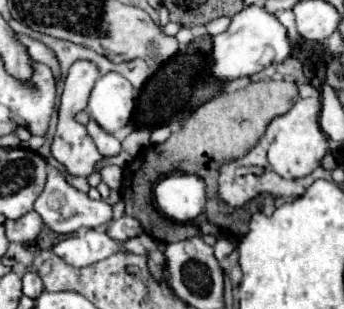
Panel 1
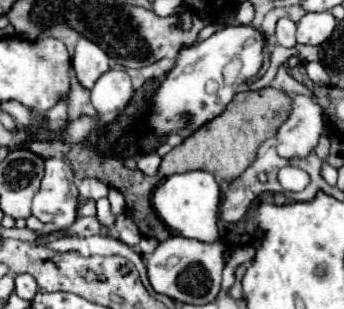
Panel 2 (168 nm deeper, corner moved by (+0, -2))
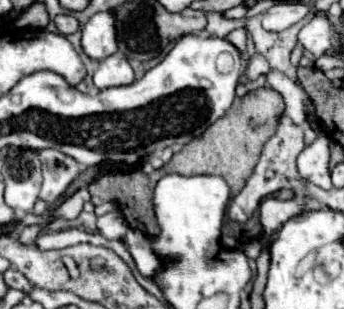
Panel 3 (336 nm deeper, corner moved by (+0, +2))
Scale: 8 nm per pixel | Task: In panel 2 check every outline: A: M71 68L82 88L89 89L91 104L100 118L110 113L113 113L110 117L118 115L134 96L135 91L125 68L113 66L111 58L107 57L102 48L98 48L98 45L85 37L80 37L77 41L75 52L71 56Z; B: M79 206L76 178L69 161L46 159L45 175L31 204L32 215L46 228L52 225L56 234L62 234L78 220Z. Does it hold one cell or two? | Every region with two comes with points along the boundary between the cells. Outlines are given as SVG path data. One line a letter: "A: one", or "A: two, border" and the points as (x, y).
A: two, border (113, 66), (93, 84), (91, 89)
B: one

